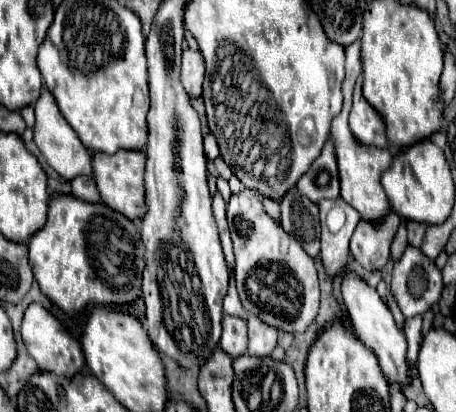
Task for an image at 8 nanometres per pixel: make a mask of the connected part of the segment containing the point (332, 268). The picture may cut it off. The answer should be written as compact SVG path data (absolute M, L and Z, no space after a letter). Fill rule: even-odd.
M343 198L321 200L319 216L321 216L321 230L323 230L321 232L321 262L323 262L325 272L333 278L335 274L339 274L343 270L343 266L349 260L349 240L361 218ZM335 204L345 210L345 224L337 232L331 232L327 226L327 212Z

